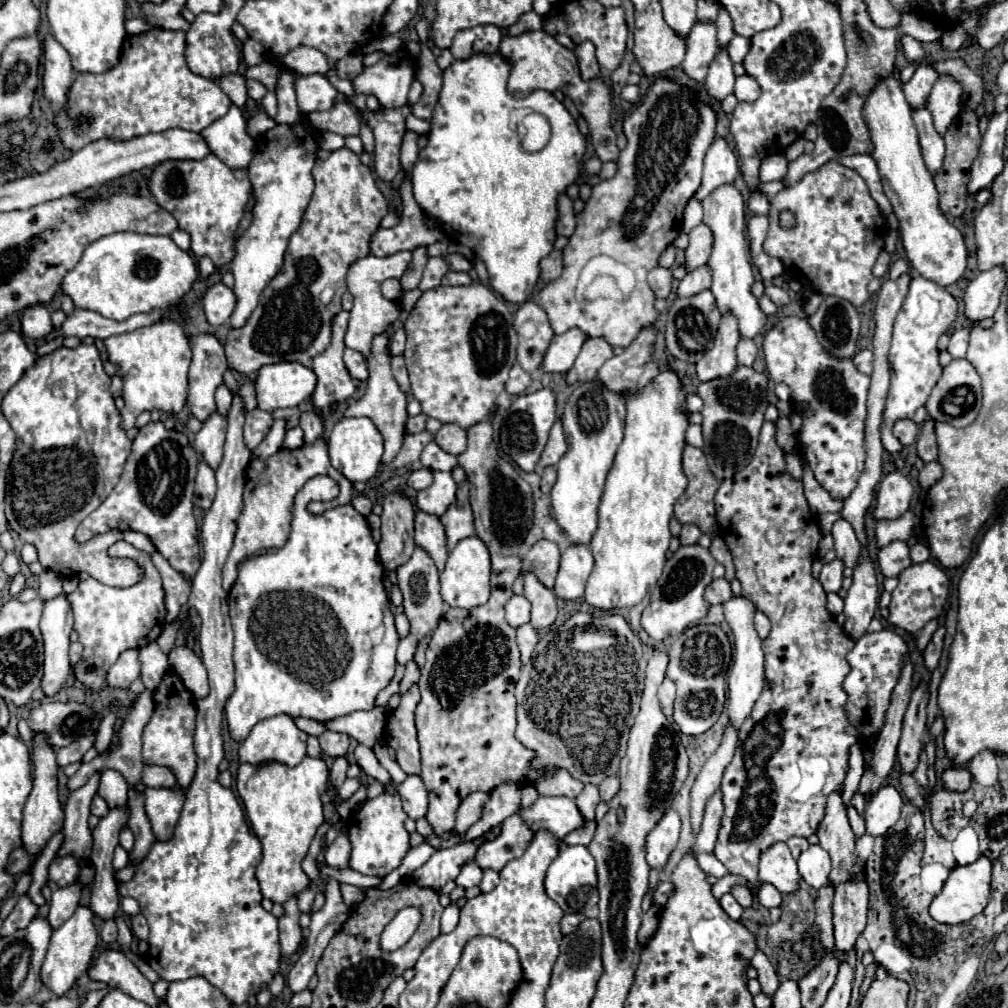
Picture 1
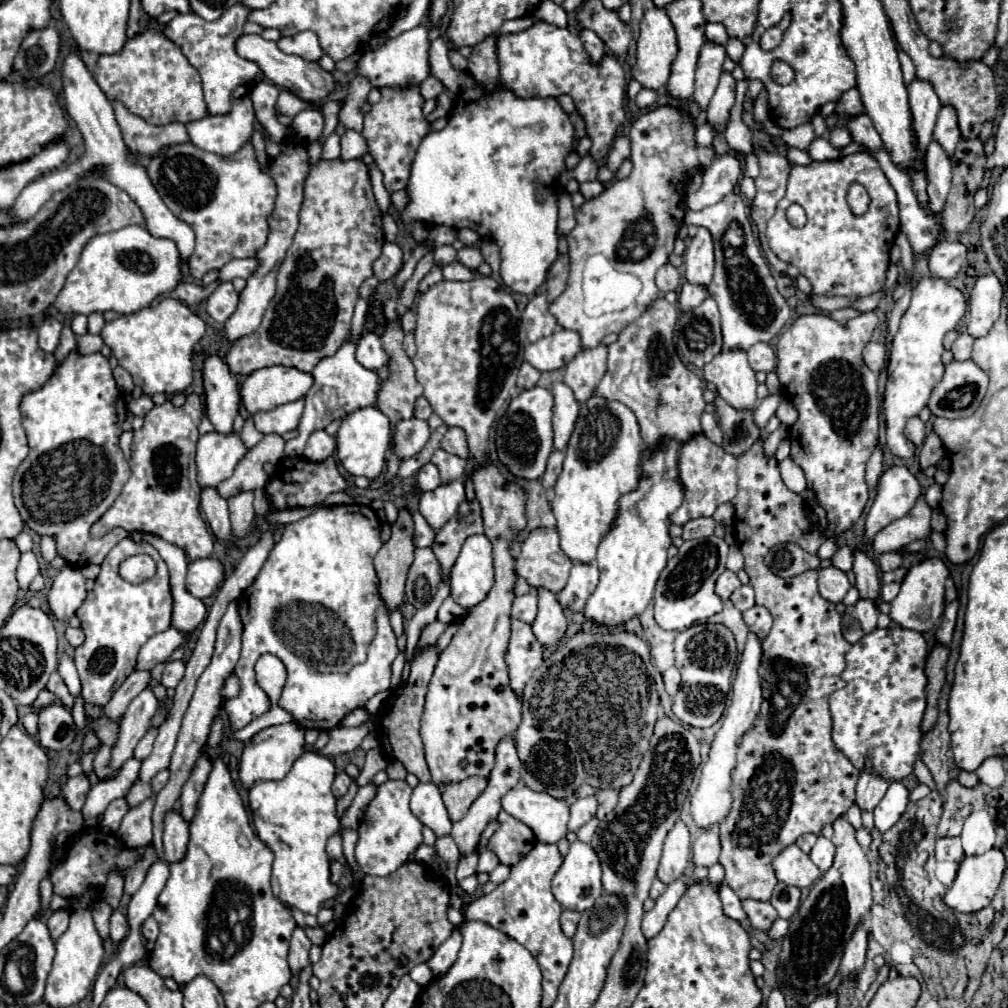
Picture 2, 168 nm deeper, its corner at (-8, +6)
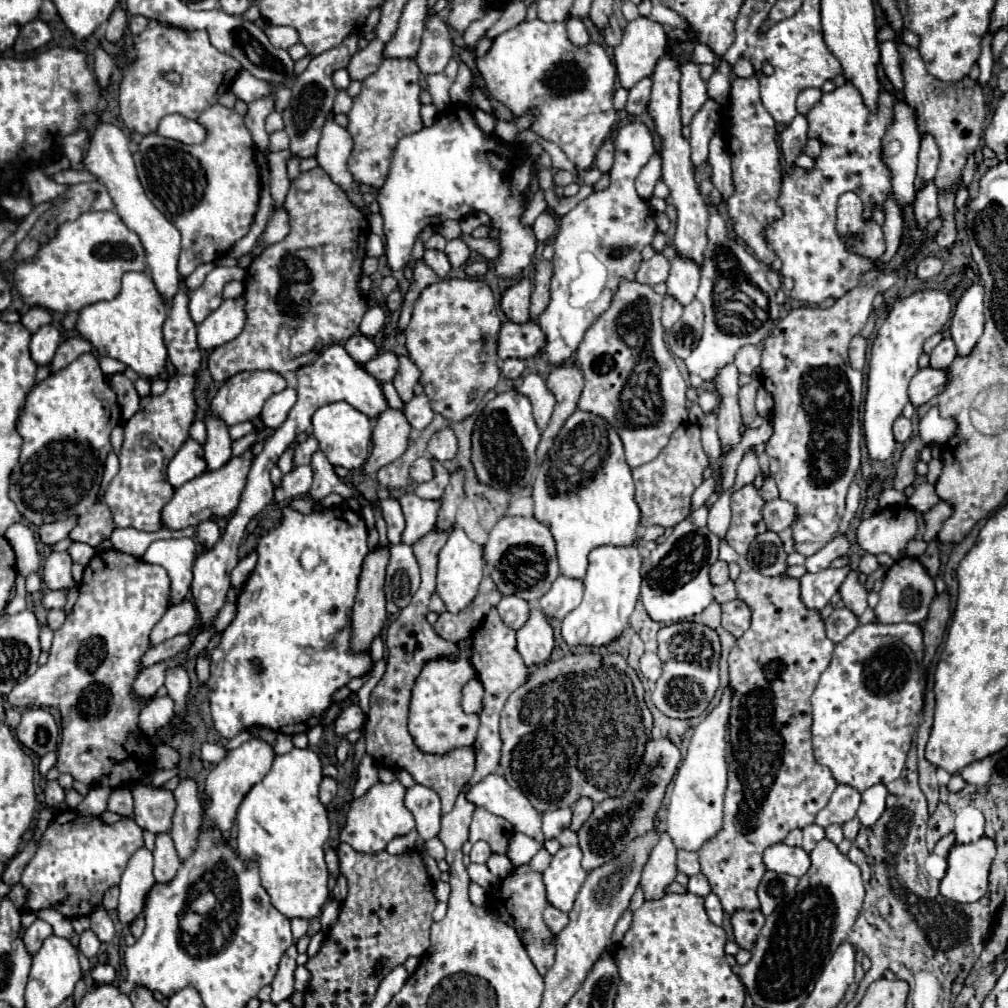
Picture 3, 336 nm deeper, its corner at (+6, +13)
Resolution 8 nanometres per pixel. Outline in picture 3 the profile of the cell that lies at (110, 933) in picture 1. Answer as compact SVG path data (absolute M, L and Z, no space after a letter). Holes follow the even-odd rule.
M104 906L94 908L90 914L90 920L92 920L90 928L94 930L94 934L98 936L100 942L110 942L114 938L114 924L112 924L108 910Z

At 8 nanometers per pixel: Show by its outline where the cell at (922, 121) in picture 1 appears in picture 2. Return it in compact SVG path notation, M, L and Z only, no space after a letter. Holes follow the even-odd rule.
M932 141L926 151L926 193L932 213L942 215L946 197L950 191L950 159L946 157L944 149Z

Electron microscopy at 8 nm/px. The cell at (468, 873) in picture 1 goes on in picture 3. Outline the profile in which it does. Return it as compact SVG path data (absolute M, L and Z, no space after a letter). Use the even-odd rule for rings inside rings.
M476 842L476 844L472 846L470 860L476 862L476 864L484 864L484 862L490 858L490 854L492 854L492 850L490 850L490 846L488 846L486 842Z

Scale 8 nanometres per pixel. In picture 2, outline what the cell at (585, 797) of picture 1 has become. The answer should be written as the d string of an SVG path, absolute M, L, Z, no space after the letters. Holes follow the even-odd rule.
M594 795L590 797L584 797L584 799L576 799L572 805L570 805L570 821L568 821L568 831L578 831L584 823L588 823L594 815L596 815L596 807L598 807L598 801Z

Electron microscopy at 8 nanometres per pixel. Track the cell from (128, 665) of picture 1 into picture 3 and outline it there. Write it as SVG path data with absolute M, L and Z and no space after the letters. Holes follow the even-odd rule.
M182 602L178 606L170 606L160 622L150 632L150 646L158 646L164 640L170 640L178 634L188 634L192 626L198 622L198 612L192 602Z

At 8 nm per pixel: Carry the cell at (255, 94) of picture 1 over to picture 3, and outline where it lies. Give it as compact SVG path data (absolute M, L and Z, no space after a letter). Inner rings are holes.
M240 70L240 74L236 76L236 80L232 84L232 92L236 94L236 98L240 98L244 102L252 102L252 100L258 100L258 98L270 94L270 84L254 78L246 70Z

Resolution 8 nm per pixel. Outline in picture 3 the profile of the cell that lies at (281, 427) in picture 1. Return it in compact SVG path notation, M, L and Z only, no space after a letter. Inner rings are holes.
M246 450L240 456L232 456L230 462L226 462L226 466L222 466L214 472L204 472L198 478L180 486L176 490L174 498L162 510L162 526L180 530L180 528L188 528L188 526L198 526L202 520L210 520L216 516L228 516L230 512L234 512L238 506L242 488L246 484L246 476L252 466L252 460L254 460L252 450Z

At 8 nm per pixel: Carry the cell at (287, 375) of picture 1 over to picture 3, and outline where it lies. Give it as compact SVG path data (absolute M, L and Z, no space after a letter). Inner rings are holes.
M264 370L264 372L238 372L236 376L228 378L220 390L216 392L216 396L210 402L210 410L214 412L214 416L220 416L228 426L238 424L238 422L246 422L246 420L254 420L258 418L266 398L270 394L282 392L286 388L286 380L282 374L272 372L272 370Z

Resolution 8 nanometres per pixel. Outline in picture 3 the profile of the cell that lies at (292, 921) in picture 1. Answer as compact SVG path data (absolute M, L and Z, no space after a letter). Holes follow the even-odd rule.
M292 944L292 946L284 952L284 956L282 956L282 960L280 960L280 964L278 964L278 972L276 972L274 980L272 980L272 996L270 996L270 1000L272 1000L274 1004L290 998L292 992L294 992L296 956L298 956L298 950L296 950L296 944Z

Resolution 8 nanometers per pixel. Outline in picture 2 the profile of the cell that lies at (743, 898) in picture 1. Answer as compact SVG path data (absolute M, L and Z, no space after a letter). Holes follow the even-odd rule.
M748 899L742 903L742 909L746 911L748 921L750 921L754 931L768 931L778 917L776 909L772 909L770 903L762 903L762 901Z

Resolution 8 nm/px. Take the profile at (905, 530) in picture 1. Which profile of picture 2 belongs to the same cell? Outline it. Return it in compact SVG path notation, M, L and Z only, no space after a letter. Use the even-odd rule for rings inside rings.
M920 497L916 505L904 517L892 521L888 527L876 533L874 543L872 543L874 551L876 553L898 553L912 541L930 537L932 533L930 515L932 515L932 509L924 501L924 497Z

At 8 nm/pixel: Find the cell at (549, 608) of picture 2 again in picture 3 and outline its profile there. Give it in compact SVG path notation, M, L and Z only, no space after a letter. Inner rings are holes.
M530 608L528 622L518 630L518 652L528 666L542 664L550 658L554 648L552 626L540 608Z

